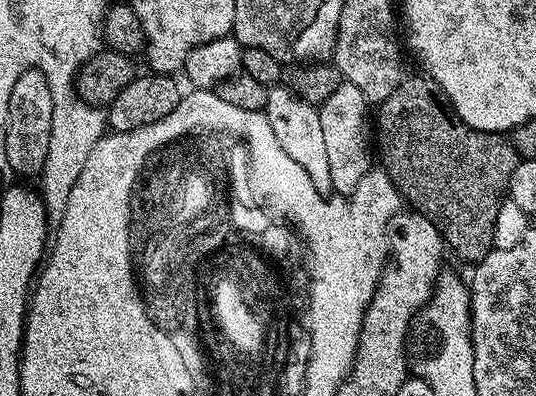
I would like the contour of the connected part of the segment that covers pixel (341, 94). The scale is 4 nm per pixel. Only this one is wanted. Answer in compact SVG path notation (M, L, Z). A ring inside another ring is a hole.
M343 81L336 91L319 106L320 128L327 150L328 166L332 191L337 194L353 196L364 175L370 172L372 162L372 115L368 113L370 103L355 84Z

